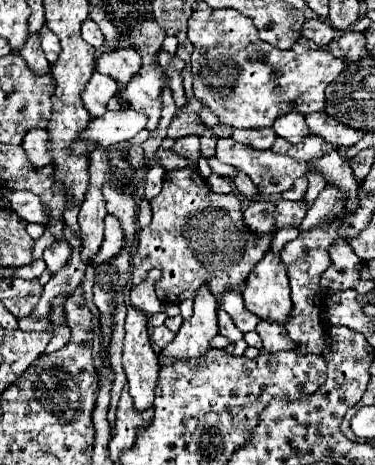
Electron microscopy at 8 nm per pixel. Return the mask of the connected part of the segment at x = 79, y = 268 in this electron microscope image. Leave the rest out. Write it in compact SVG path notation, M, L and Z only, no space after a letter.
M65 226L63 232L67 234L65 240L69 242L73 254L71 254L67 266L63 266L63 270L59 270L59 272L51 274L51 280L45 284L41 300L33 310L33 316L37 316L37 318L47 318L47 314L51 312L51 300L59 294L71 294L83 280L83 258L79 258L81 240L69 230L69 226Z

